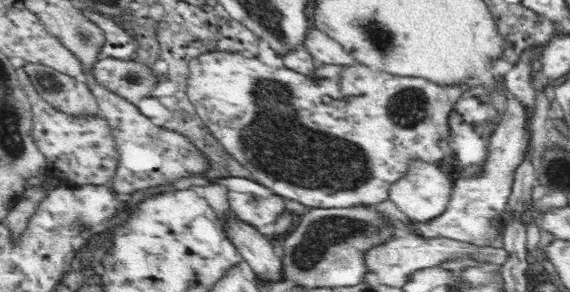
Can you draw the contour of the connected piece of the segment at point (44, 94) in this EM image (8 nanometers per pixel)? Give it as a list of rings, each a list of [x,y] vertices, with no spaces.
[[[26,62],[22,67],[38,94],[56,110],[77,116],[99,114],[100,107],[86,83],[46,65]]]

